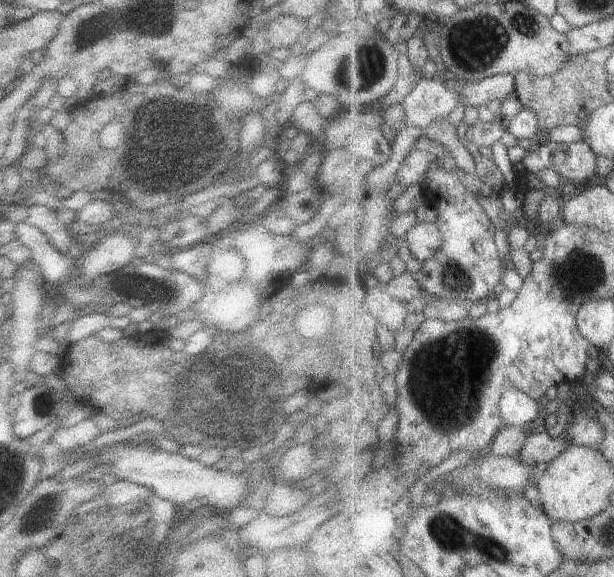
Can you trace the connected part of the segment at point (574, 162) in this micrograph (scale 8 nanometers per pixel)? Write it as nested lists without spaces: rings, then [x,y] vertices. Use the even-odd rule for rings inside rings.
[[[582,139],[575,143],[560,144],[548,140],[543,145],[533,147],[522,164],[532,175],[543,168],[551,168],[565,181],[574,184],[588,184],[596,174],[597,154]]]

